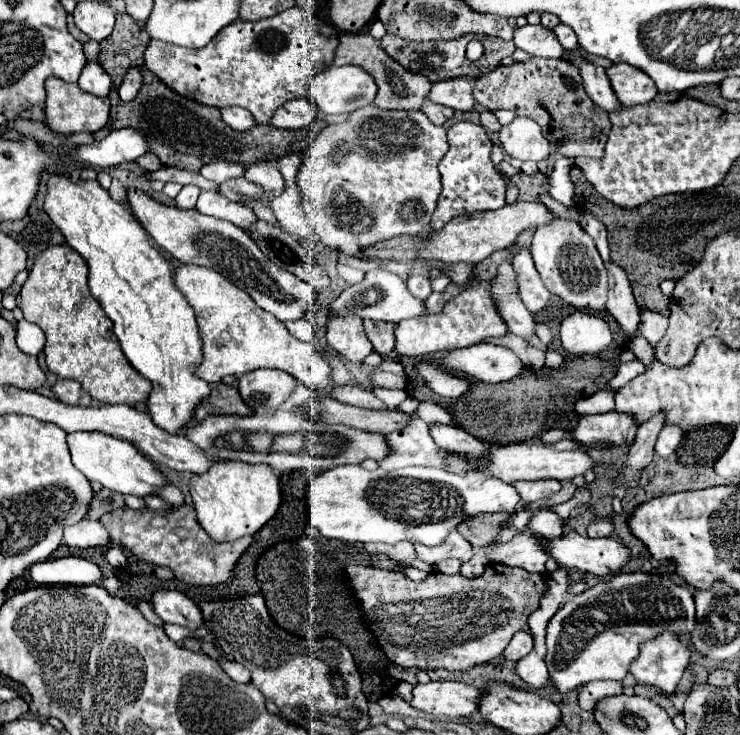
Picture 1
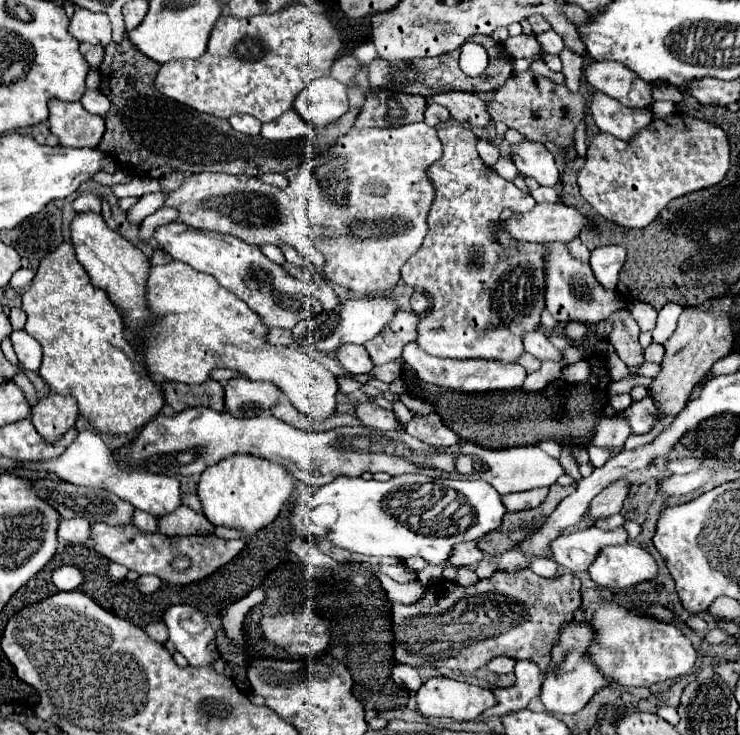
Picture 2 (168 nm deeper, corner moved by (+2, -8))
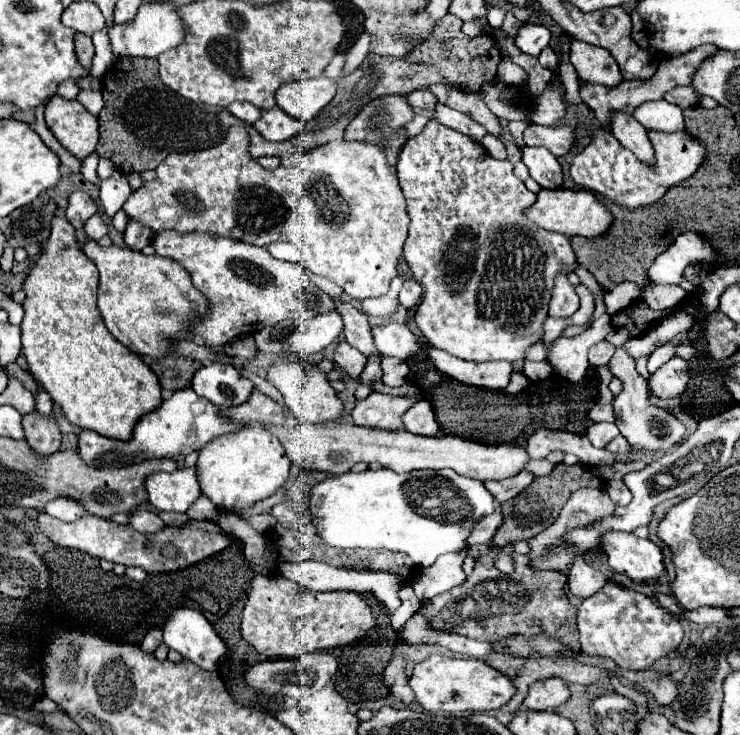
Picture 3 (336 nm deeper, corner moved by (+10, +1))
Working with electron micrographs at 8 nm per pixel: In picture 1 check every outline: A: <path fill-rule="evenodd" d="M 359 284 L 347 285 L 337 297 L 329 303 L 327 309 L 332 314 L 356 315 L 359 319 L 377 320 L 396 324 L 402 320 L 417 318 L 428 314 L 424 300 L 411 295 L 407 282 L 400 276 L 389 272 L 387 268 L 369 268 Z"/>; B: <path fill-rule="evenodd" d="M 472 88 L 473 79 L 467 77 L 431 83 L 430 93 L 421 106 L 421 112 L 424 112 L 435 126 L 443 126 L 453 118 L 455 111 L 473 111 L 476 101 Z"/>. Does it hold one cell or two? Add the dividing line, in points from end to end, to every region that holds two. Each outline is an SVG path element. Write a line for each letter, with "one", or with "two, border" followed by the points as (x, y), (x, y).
A: one
B: two, border (427, 99), (449, 106), (454, 111)

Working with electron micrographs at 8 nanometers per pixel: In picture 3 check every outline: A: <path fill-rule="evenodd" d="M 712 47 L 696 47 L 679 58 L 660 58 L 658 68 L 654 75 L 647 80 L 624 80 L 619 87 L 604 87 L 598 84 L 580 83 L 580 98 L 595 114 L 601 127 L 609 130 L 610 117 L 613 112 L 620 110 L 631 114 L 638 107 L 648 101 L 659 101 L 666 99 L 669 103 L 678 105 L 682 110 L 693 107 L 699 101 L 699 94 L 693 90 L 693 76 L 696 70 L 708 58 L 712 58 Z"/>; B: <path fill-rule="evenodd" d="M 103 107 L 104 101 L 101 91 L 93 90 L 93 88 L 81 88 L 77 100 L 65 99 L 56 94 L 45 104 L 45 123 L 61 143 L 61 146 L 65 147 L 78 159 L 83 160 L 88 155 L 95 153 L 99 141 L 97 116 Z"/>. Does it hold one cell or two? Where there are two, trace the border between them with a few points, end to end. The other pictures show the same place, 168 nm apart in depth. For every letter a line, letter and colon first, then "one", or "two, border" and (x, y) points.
A: two, border (692, 88), (689, 86), (670, 88), (663, 95), (663, 98)
B: two, border (77, 100), (87, 109), (96, 116)

